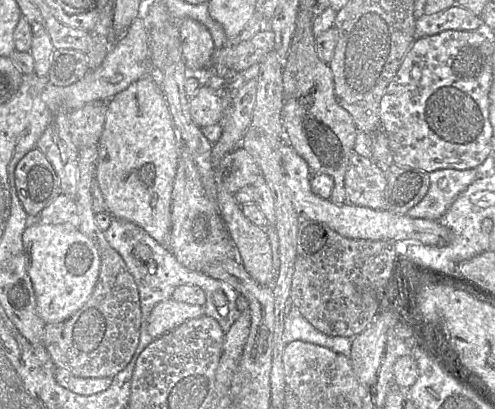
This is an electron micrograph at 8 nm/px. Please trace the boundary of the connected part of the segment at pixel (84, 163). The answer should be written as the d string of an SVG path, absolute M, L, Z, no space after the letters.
M98 145L79 150L77 192L75 201L81 233L95 245L100 257L97 282L86 303L70 318L44 327L43 344L54 367L60 367L77 377L113 378L132 359L139 342L141 309L137 285L122 257L105 238L95 222L91 186L96 180Z

